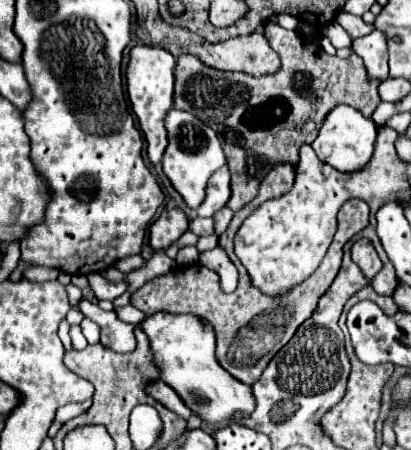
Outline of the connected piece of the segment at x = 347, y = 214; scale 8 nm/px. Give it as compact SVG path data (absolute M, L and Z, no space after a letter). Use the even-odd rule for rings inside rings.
M285 164L275 166L267 174L267 178L261 182L257 198L253 202L249 202L245 208L241 208L235 214L235 218L231 220L231 224L227 226L227 230L219 236L219 246L225 248L225 252L229 254L229 258L233 258L233 264L239 270L239 284L237 284L235 292L225 294L221 290L219 276L213 270L209 270L205 266L191 266L191 268L177 268L177 270L171 270L169 274L157 276L131 294L131 304L135 308L139 308L141 312L145 312L145 316L151 316L155 312L169 312L169 314L193 314L201 320L207 320L213 326L215 336L217 336L219 364L231 376L235 376L237 380L243 380L245 384L253 384L263 374L263 370L267 368L271 358L293 338L299 324L311 316L311 312L317 306L319 296L323 294L323 290L327 290L331 286L331 282L335 280L335 276L341 268L345 242L351 240L357 232L361 232L369 224L369 206L363 200L347 200L337 214L339 228L337 228L337 234L335 234L323 262L319 264L319 268L303 284L293 288L291 294L265 296L263 292L259 292L257 288L251 286L249 276L243 270L243 264L239 262L239 258L233 252L233 238L235 238L241 222L253 210L257 210L263 202L267 202L271 198L279 198L279 196L287 194L287 190L291 190L291 186L293 186L293 178L295 178L293 166L285 166Z

